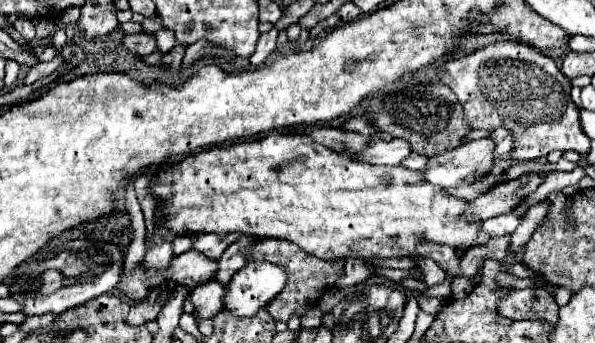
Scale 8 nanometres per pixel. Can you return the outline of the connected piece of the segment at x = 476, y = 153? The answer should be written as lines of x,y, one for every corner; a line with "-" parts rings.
491,138
467,142
455,150
435,154
423,170
425,180
441,188
461,184
471,172
487,174
495,164
495,142

